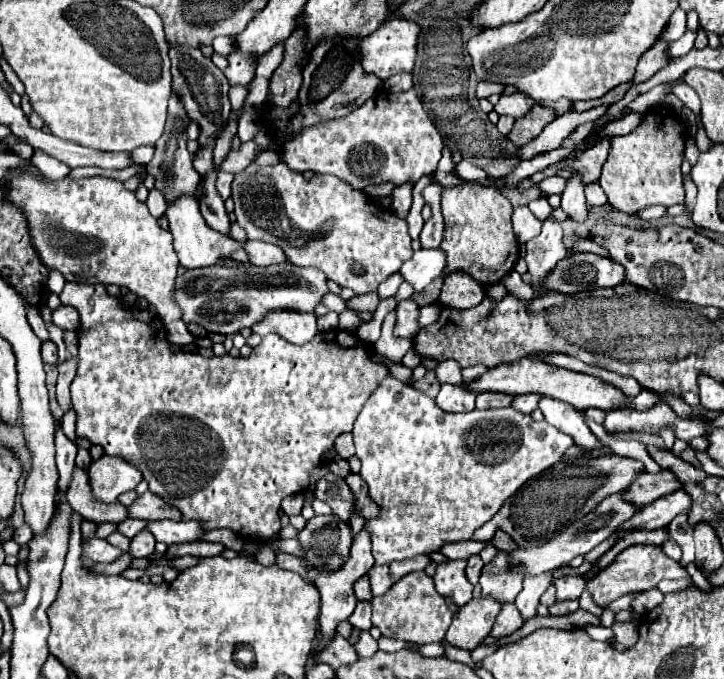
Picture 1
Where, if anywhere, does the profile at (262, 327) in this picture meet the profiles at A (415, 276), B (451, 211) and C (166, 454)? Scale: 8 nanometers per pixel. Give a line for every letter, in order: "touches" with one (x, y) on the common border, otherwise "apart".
A: apart
B: apart
C: touches (288, 340)

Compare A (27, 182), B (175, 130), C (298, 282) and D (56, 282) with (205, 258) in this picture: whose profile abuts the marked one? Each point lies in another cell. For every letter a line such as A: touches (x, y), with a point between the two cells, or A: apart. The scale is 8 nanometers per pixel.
A: touches (173, 246)
B: touches (181, 195)
C: touches (201, 267)
D: apart

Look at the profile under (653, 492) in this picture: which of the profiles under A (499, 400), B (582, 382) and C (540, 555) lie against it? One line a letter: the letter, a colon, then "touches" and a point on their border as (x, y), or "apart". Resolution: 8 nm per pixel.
A: apart
B: apart
C: touches (631, 501)

